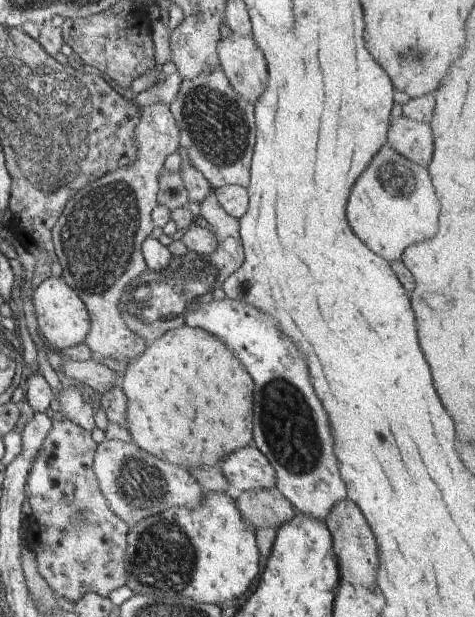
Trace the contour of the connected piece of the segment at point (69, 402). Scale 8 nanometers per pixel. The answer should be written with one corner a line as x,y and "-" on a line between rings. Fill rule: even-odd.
81,385
62,387
57,399
62,408
61,413
67,419
91,432
96,427
93,404
91,401
85,401
84,392

